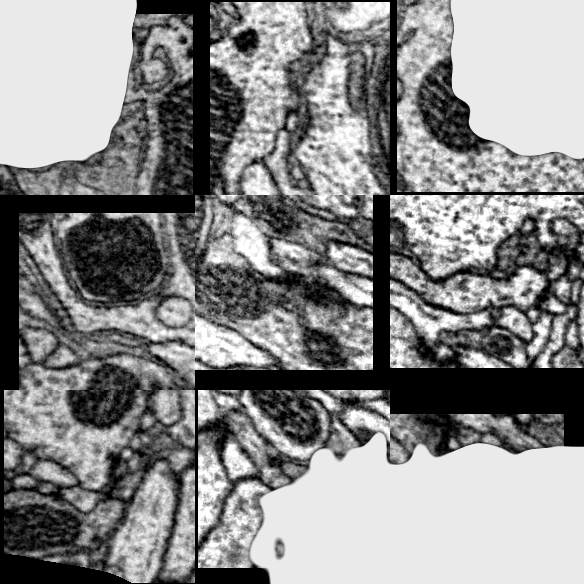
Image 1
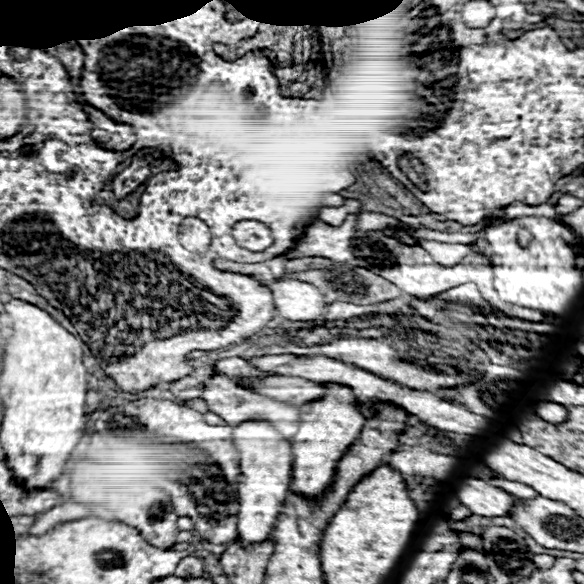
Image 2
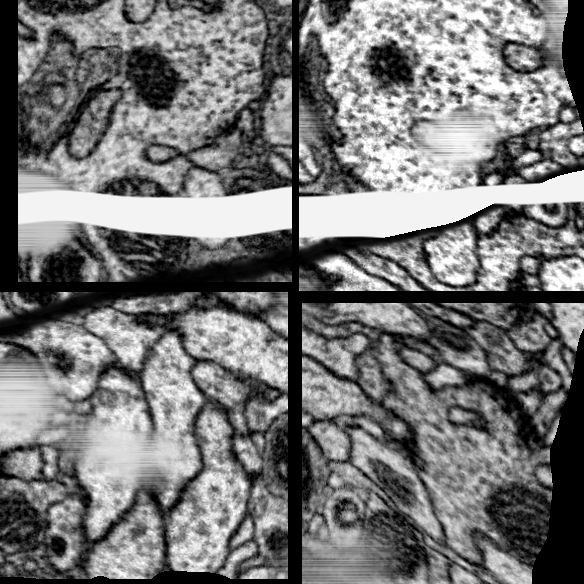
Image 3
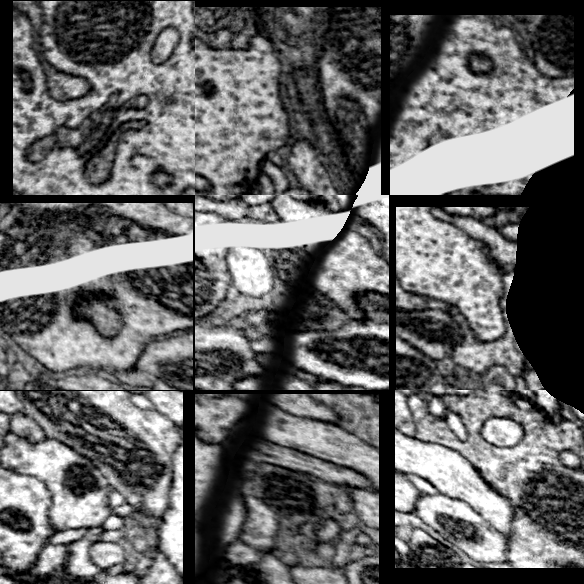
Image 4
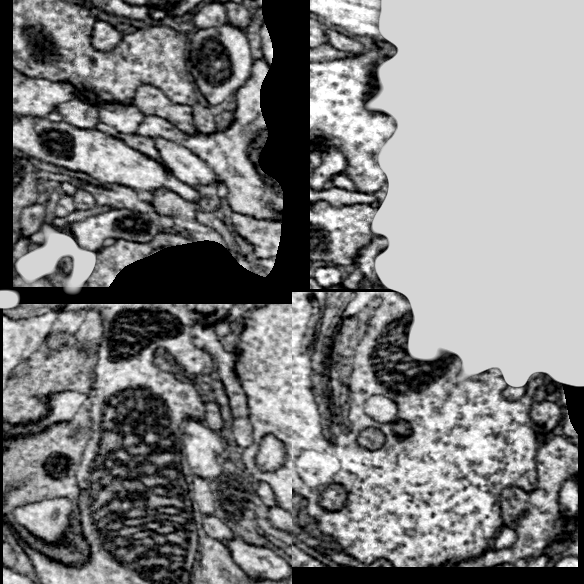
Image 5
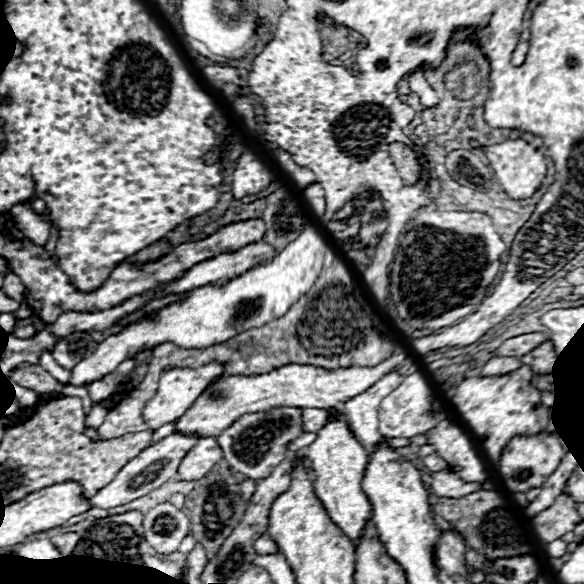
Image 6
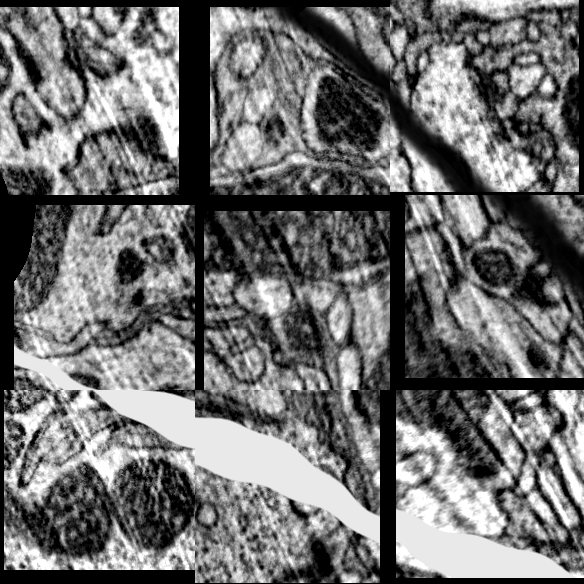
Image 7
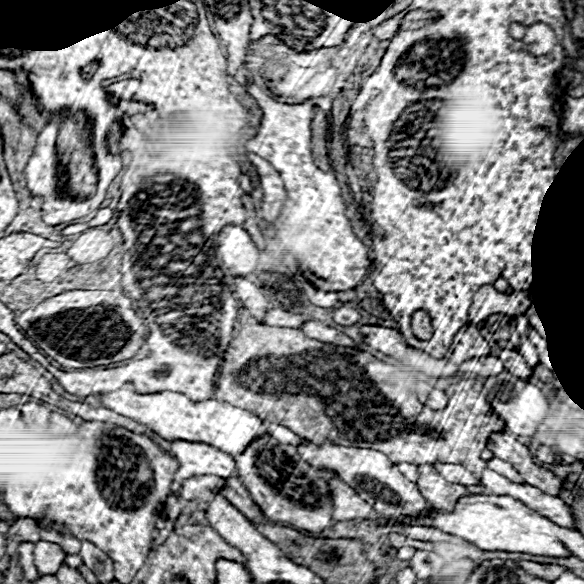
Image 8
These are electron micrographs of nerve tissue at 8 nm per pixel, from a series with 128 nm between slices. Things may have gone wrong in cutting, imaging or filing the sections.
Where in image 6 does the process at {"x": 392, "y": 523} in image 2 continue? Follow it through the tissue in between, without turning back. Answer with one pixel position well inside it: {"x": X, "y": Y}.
{"x": 322, "y": 563}

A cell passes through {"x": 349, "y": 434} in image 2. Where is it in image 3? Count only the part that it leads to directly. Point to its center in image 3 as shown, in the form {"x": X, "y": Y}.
{"x": 175, "y": 398}

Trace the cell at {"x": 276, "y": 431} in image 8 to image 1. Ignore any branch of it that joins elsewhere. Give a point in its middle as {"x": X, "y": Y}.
{"x": 332, "y": 406}

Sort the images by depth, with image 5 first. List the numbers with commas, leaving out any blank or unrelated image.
5, 7, 8, 1, 6, 3, 4, 2

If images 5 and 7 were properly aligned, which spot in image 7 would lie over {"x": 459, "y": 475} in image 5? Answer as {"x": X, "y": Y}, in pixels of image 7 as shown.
{"x": 245, "y": 575}

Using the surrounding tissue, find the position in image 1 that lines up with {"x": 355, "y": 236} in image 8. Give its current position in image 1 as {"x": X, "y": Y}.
{"x": 379, "y": 183}

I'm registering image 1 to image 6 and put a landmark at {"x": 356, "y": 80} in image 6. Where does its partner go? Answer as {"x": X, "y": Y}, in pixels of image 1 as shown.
{"x": 223, "y": 38}

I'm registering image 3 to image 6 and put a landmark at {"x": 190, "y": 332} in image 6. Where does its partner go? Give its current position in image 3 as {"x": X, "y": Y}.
{"x": 339, "y": 308}

